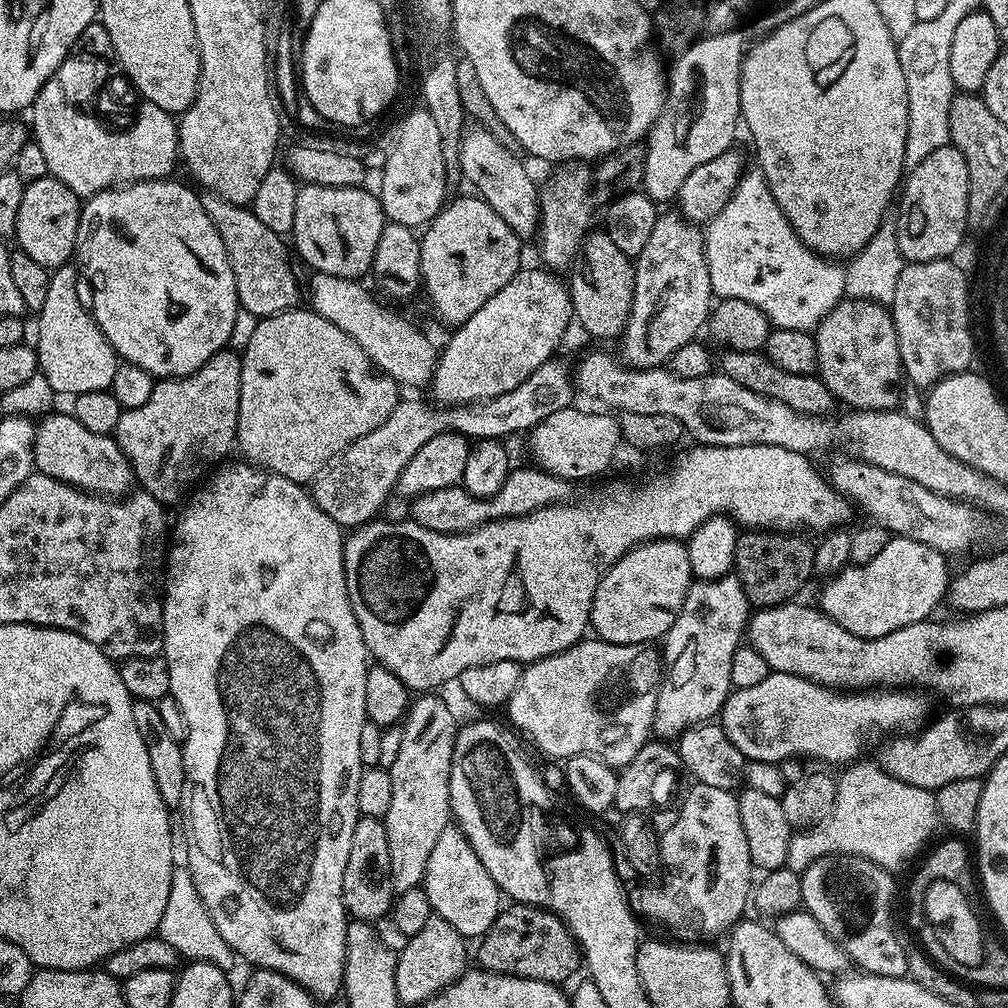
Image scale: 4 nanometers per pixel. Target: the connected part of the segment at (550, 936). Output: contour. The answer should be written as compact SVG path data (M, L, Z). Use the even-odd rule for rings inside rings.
M509 903L496 917L496 921L490 926L490 930L479 937L476 950L474 948L474 960L479 967L486 972L501 972L507 976L521 976L531 980L544 980L548 984L563 985L563 980L568 980L576 971L581 971L582 957L580 945L572 937L568 925L547 908L537 908L534 904Z

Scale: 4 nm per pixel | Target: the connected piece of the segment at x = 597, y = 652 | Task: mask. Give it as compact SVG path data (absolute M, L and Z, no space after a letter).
M599 638L579 640L574 646L570 646L553 656L544 656L540 660L533 660L531 664L524 668L522 678L518 682L518 690L514 690L514 694L509 698L506 705L508 716L512 719L513 725L511 724L511 727L517 733L519 733L518 731L525 732L548 756L561 756L561 758L569 756L596 756L599 760L603 760L604 763L611 764L613 768L617 770L622 769L634 758L634 754L638 754L638 750L642 750L642 746L647 744L653 735L654 710L658 702L660 683L664 680L664 669L661 649L652 644L611 644Z

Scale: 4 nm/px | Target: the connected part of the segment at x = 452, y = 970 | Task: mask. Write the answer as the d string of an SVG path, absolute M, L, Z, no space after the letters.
M432 915L422 929L404 944L404 948L397 953L395 966L395 988L401 1005L420 1005L467 971L466 962L470 960L470 950L466 948L467 939L441 916Z

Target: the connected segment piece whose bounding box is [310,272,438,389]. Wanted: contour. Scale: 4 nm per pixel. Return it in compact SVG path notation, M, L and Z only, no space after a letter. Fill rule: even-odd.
M315 273L312 280L312 301L310 307L322 318L334 322L338 330L346 330L362 350L372 359L372 363L384 375L396 381L397 385L420 388L431 385L436 372L438 348L428 341L424 332L419 332L408 320L403 320L394 312L383 308L370 293L360 285L359 279L347 280L334 274Z

